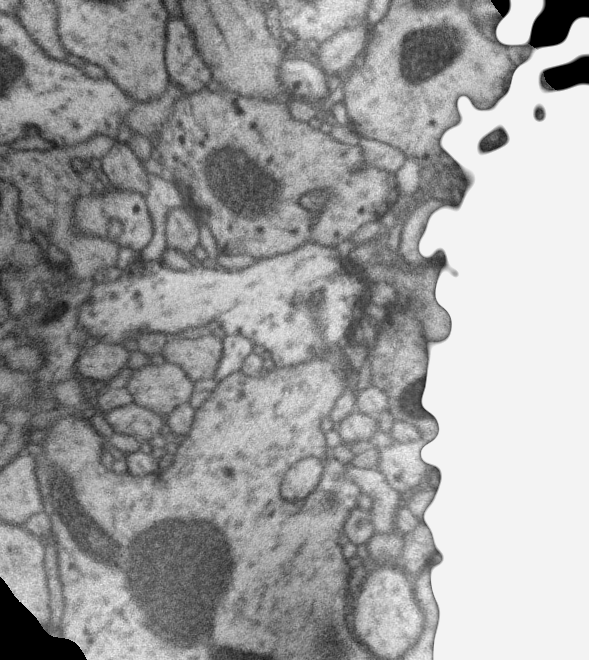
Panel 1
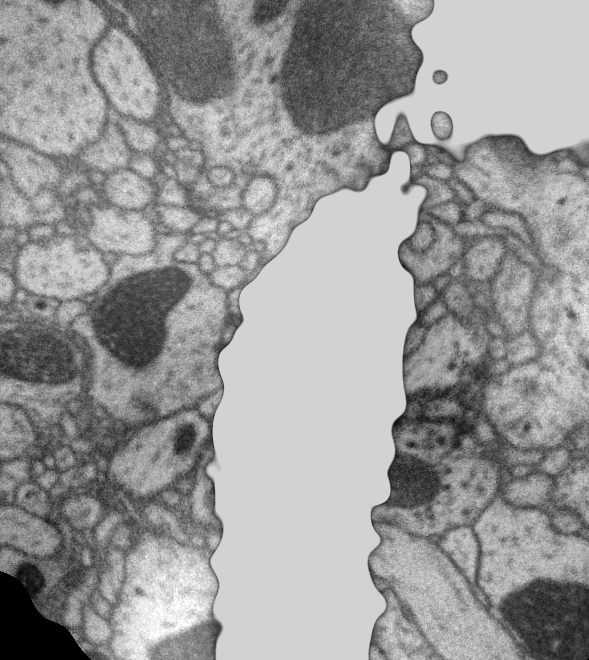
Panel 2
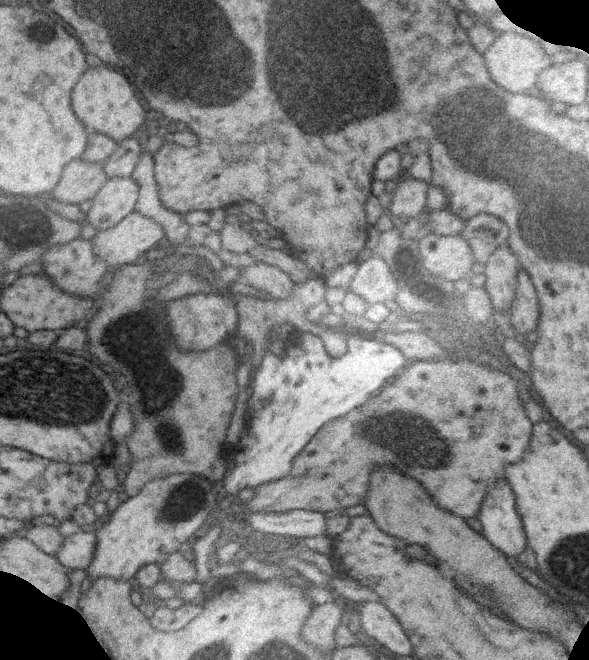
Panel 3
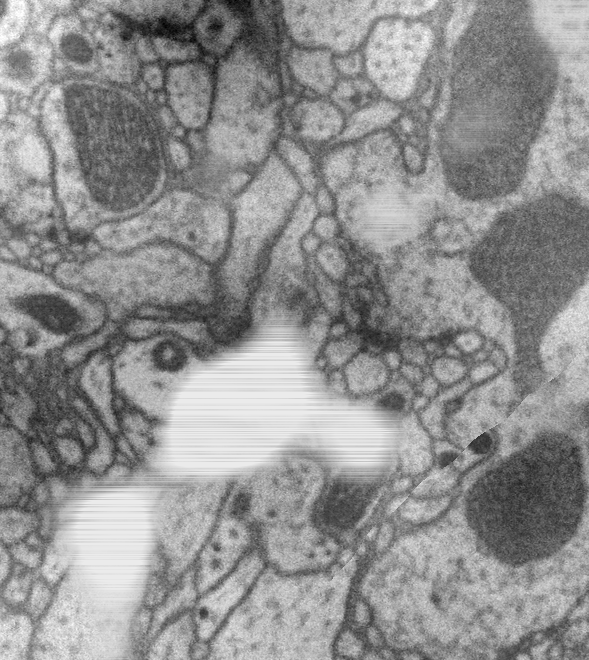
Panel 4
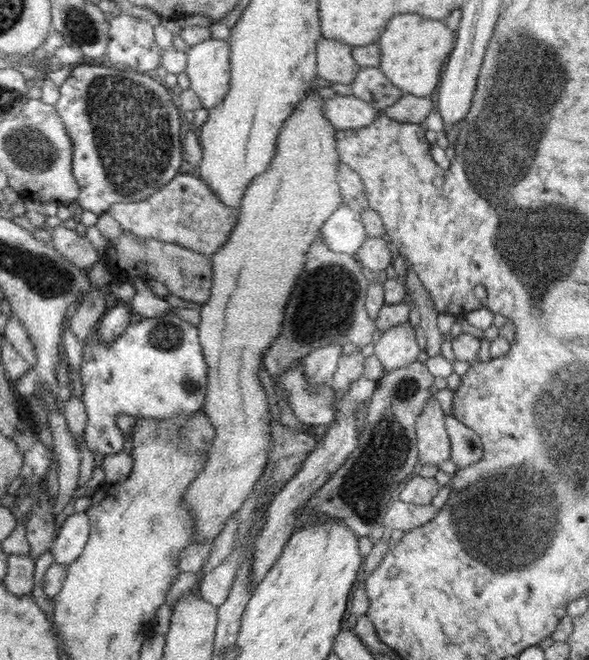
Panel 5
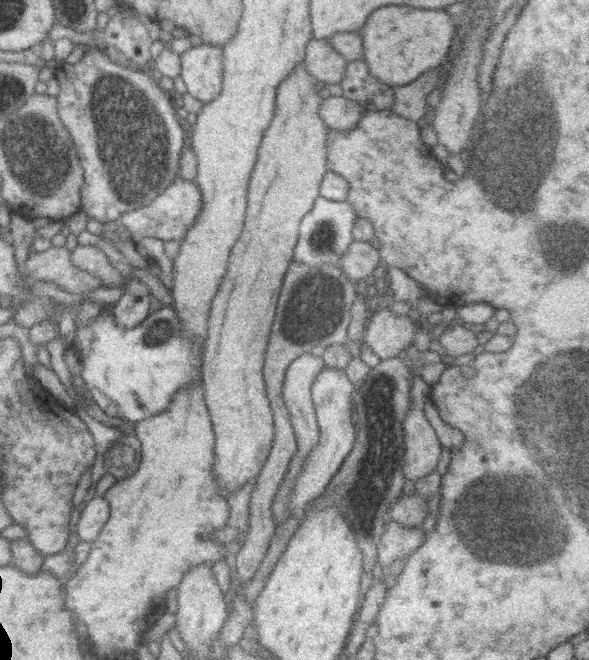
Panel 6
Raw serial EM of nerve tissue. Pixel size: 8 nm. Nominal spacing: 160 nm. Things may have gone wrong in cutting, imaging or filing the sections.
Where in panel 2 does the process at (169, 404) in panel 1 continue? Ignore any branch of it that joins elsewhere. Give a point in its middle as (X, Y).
(447, 247)

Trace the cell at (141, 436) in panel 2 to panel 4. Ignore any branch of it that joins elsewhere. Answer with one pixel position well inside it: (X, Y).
(39, 315)

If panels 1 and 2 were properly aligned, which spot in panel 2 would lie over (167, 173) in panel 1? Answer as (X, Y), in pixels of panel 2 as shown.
(473, 465)

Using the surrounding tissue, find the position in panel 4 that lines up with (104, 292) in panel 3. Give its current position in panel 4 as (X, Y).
(229, 152)

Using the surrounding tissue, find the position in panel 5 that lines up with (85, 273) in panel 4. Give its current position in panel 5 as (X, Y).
(95, 241)

